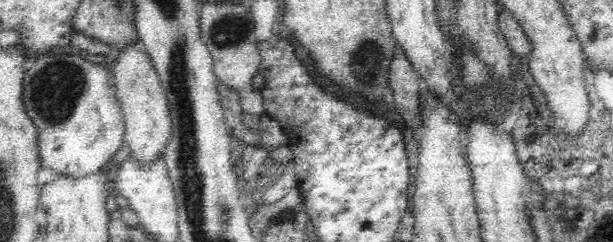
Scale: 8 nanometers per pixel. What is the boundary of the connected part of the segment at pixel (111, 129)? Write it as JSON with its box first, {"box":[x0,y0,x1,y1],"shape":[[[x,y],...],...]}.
{"box":[22,54,124,177],"shape":[[[43,54],[36,59],[35,64],[29,62],[24,75],[22,98],[26,114],[37,125],[42,154],[41,169],[71,177],[91,174],[107,168],[109,160],[124,144],[124,118],[114,90],[114,74],[103,64],[89,62],[79,54]]]}

